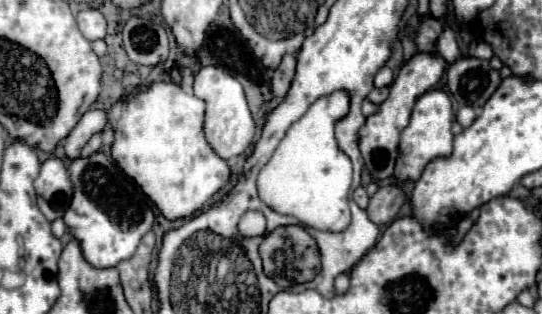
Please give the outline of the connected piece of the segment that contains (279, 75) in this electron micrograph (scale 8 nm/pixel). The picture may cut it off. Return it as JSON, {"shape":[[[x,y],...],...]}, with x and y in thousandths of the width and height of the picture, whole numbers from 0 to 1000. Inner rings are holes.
{"shape":[[[530,169],[518,194],[518,207],[507,220],[504,245],[500,245],[500,290],[511,315],[522,315],[533,271],[537,271],[537,245],[544,232],[544,182],[537,169]]]}

